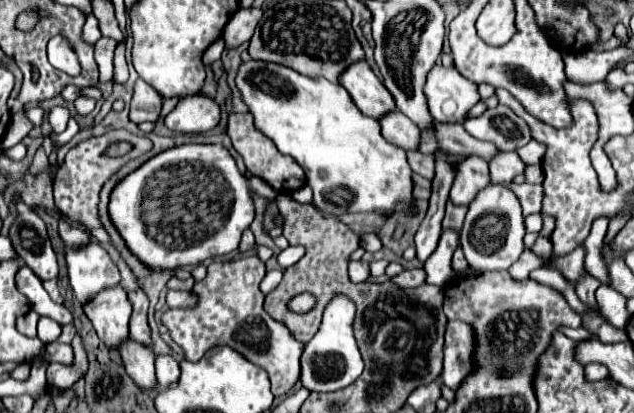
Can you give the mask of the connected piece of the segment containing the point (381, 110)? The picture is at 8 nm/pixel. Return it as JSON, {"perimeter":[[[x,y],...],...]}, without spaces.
{"perimeter":[[[362,59],[348,65],[340,75],[340,85],[350,93],[356,107],[374,119],[394,111],[394,99],[382,85],[382,81],[374,75],[370,65]]]}

